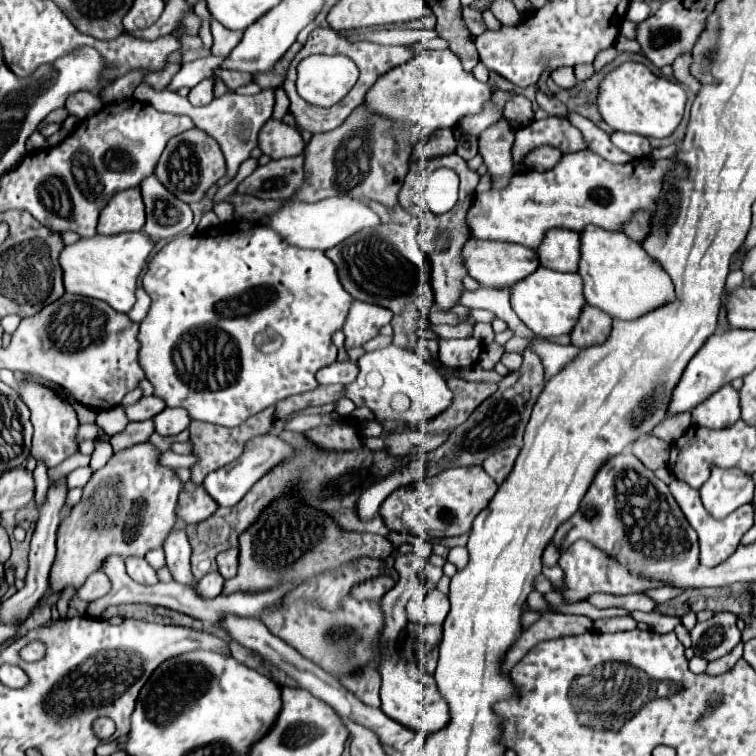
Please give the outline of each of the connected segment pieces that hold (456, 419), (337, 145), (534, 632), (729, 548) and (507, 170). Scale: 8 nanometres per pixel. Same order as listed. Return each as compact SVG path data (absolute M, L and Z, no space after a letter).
M450 378L450 388L454 392L454 402L452 406L442 412L440 416L436 416L428 426L426 432L444 432L450 428L456 428L460 424L464 424L470 414L476 410L476 406L480 406L480 402L484 402L488 396L492 396L498 386L496 384L488 384L488 382L468 382L462 378Z
M356 106L350 116L334 130L314 134L304 150L306 182L290 200L318 202L332 194L348 194L352 198L368 198L384 206L398 206L398 192L408 174L412 146L400 146L388 136L392 122L364 114L364 106Z
M544 612L538 622L534 622L530 628L526 628L518 640L510 646L510 650L504 654L502 660L502 674L508 674L512 666L538 642L558 636L576 636L584 632L592 632L594 622L584 616L570 616L570 614L558 614L558 612Z
M672 480L670 482L670 492L682 492L682 512L686 516L686 520L690 522L690 526L698 532L698 544L700 544L700 564L702 566L718 566L720 562L724 562L734 550L736 546L740 546L740 538L754 526L754 512L752 512L752 506L746 504L746 506L740 506L738 510L734 510L732 514L728 514L724 520L716 520L712 518L702 502L700 502L700 494L698 490L690 488L686 482L680 482L680 480Z
M500 120L480 134L480 154L494 176L494 188L504 188L512 178L512 138L514 130L508 120Z

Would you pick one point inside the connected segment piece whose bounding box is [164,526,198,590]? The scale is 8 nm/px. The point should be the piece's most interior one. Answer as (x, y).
(177, 549)

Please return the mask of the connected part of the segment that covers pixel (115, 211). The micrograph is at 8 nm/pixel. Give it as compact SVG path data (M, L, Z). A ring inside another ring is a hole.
M140 188L124 190L104 206L98 220L98 234L136 232L144 226L144 204Z

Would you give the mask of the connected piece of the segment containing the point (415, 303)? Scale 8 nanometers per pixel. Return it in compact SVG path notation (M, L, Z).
M380 224L372 230L360 230L360 234L352 234L352 238L340 242L340 246L334 246L332 250L326 250L326 256L334 262L344 290L350 292L354 300L376 304L376 306L392 310L394 318L392 318L390 324L394 328L396 346L416 350L420 322L424 322L424 314L430 310L430 306L434 302L434 296L432 296L432 286L430 286L430 272L426 268L420 268L418 264L414 264L404 252L404 228L394 226L394 224L388 224L388 226Z

